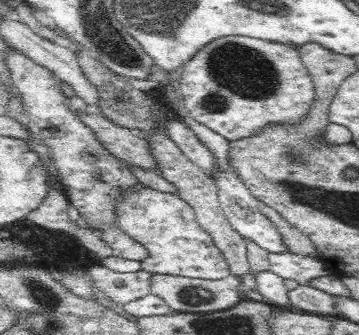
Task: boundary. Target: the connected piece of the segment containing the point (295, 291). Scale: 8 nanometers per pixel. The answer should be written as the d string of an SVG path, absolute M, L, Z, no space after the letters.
M298 283L291 290L287 289L285 297L288 304L298 307L302 312L335 316L331 295L304 283Z

